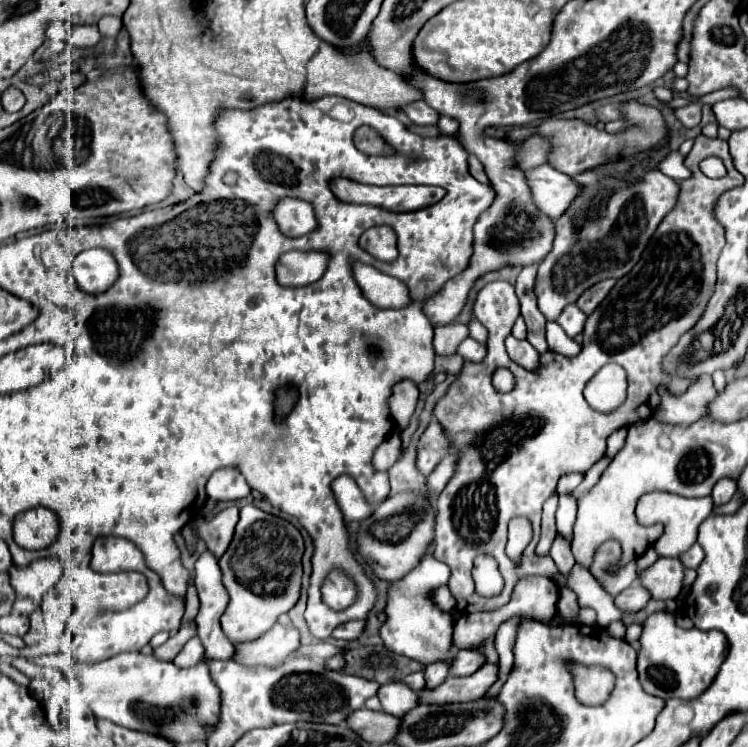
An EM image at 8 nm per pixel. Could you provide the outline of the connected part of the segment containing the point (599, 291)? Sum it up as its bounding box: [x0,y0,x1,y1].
[578,278,616,314]

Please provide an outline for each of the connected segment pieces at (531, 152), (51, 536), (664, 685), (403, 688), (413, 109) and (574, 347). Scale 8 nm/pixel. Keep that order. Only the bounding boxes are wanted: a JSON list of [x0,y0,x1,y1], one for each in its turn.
[[514,136,552,170],[14,508,58,550],[638,612,726,700],[378,682,418,718],[404,100,440,126],[546,322,582,356]]

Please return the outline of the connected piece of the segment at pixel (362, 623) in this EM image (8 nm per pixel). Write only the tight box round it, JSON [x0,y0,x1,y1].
[332,620,366,640]

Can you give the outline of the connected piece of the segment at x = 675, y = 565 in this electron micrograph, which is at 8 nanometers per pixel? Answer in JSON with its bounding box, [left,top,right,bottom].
[640,558,684,600]

